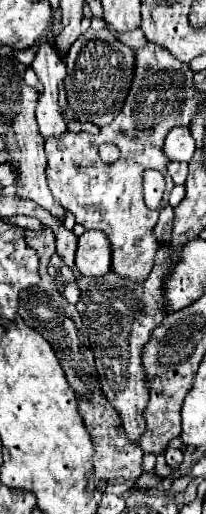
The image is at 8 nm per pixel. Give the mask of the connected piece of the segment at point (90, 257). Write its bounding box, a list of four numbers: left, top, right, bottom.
[76,231,112,277]

